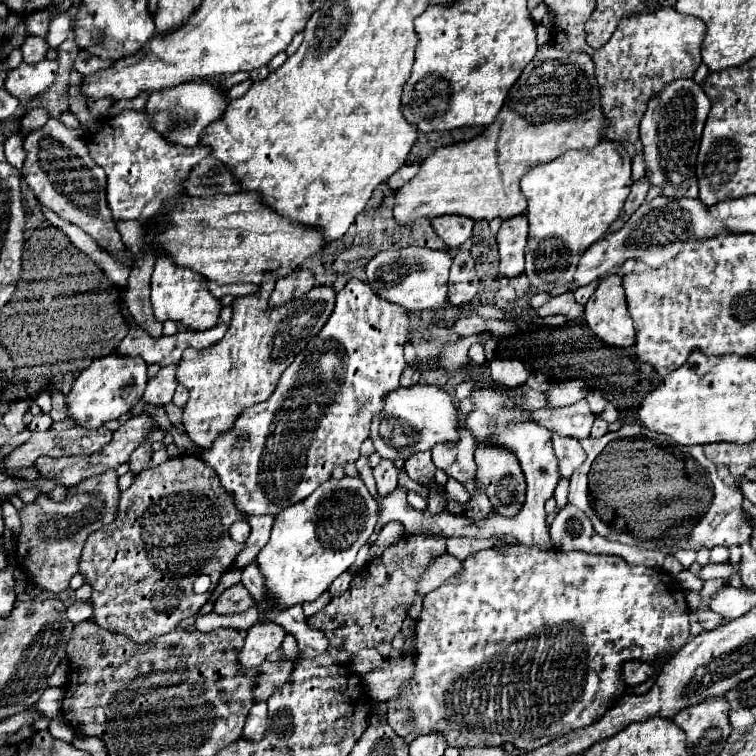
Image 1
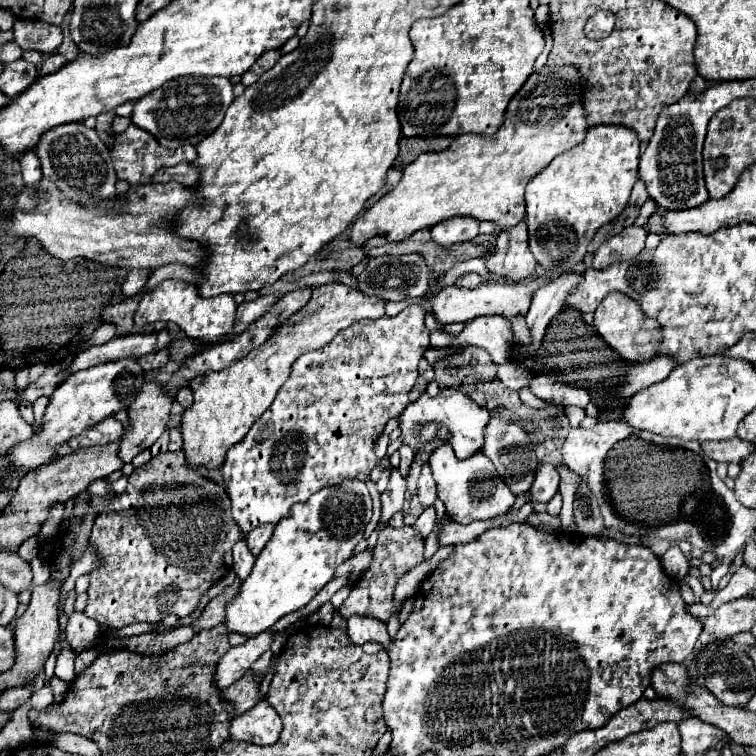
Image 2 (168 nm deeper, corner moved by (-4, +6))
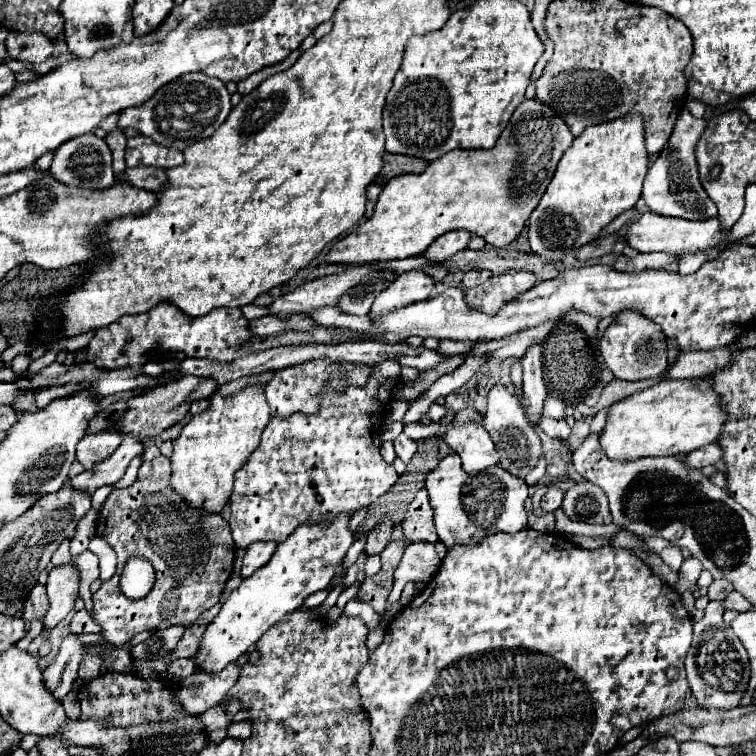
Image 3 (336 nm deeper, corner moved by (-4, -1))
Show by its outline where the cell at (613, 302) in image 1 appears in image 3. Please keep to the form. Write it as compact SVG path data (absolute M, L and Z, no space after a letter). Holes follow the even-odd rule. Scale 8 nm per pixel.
M620 312L600 338L600 352L606 366L620 380L644 380L660 376L668 366L666 336L650 318L638 312Z

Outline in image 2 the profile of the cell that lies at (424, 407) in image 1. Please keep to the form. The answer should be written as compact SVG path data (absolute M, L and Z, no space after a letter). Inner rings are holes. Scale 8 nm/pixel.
M442 389L440 395L428 397L422 393L422 397L414 403L410 403L400 417L400 431L406 445L410 445L414 451L434 451L436 447L446 443L452 445L458 459L468 459L482 451L484 447L484 429L490 421L488 409L482 409L476 405L468 395L460 393L458 389Z

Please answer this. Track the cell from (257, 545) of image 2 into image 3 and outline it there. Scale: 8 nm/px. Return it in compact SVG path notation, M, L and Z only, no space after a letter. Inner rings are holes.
M256 542L252 546L246 548L246 554L244 554L244 564L242 564L242 576L250 576L254 574L260 566L264 566L272 554L276 550L276 542Z

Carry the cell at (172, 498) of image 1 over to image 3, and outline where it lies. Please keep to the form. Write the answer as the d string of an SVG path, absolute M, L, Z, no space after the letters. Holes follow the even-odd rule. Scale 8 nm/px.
M158 456L150 462L144 460L138 470L136 482L124 490L114 490L98 512L96 532L116 550L118 570L116 570L114 578L104 582L100 586L100 590L92 596L92 618L102 628L104 638L114 646L124 646L126 642L130 642L134 638L134 634L144 632L144 630L154 632L154 630L168 628L172 624L182 624L182 626L194 624L194 620L204 610L212 608L218 602L228 578L232 576L236 546L230 536L228 522L220 514L204 514L204 510L196 510L196 508L188 506L180 498L180 494L174 494L174 490L168 486L170 472L172 472L172 464L170 464L170 458L166 458L166 456ZM132 556L142 556L142 558L150 560L150 564L156 572L154 588L144 598L138 598L138 600L128 598L120 590L120 576L122 576L124 564Z

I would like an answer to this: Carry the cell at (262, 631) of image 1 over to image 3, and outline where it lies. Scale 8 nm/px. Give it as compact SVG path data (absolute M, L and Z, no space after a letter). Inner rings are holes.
M236 662L228 664L222 672L216 674L196 670L192 676L176 684L176 700L182 702L188 714L202 714L208 708L220 704L238 678L240 666Z

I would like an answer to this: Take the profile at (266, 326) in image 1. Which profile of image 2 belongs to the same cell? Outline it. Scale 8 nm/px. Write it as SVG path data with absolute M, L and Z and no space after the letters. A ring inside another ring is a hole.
M328 283L312 291L312 297L304 311L298 311L288 319L284 331L276 331L268 343L252 349L244 359L236 365L226 367L216 373L210 371L200 375L196 383L192 383L194 405L188 407L182 415L182 453L186 455L186 463L190 469L206 467L208 471L216 471L222 467L226 459L226 451L242 441L250 431L252 423L272 405L278 389L288 379L294 361L308 351L320 349L334 339L334 335L356 321L362 319L378 319L384 315L384 299L368 297L354 287L342 283Z

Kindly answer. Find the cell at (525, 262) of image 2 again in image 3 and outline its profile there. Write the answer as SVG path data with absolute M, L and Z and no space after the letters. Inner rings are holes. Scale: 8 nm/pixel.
M508 270L504 274L492 276L488 282L476 286L476 288L466 288L464 296L468 306L482 310L486 314L496 314L496 310L510 302L512 298L520 296L528 288L536 284L536 276L528 270Z

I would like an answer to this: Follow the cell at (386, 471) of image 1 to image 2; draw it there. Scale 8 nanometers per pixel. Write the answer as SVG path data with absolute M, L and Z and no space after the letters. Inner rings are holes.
M392 469L388 489L386 489L384 495L382 495L382 517L380 517L380 523L382 523L382 525L388 525L388 521L390 521L398 511L402 511L404 491L406 491L406 481L404 481L404 477L400 475L398 469Z

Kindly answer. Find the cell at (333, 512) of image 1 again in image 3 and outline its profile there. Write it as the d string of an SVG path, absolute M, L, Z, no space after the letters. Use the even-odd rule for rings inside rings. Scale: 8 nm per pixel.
M328 514L324 522L304 522L288 536L286 542L278 544L270 562L252 576L244 578L244 582L224 602L220 614L208 624L196 654L196 662L200 664L198 668L204 672L218 672L226 664L236 662L252 644L260 640L264 632L276 626L280 618L296 612L310 594L326 588L354 542L354 532L348 526L350 518L352 514L338 514L336 518Z

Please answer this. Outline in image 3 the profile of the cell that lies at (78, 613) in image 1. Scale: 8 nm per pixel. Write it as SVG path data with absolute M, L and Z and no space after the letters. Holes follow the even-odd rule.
M68 634L60 646L56 660L44 670L44 686L56 698L62 700L76 682L78 664L88 654L88 646L78 640L76 634Z

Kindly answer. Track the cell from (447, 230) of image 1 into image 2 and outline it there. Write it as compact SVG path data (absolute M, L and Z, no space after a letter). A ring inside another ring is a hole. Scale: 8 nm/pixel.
M468 217L448 219L448 221L438 223L436 227L432 227L432 239L440 247L452 247L456 243L472 241L478 235L478 223L480 221L468 219Z

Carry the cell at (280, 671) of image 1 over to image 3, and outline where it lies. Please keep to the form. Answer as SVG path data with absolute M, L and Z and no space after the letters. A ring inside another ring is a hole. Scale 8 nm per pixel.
M212 706L200 718L202 718L202 726L206 728L208 738L212 742L220 742L226 736L230 720L228 720L228 712L224 706Z

